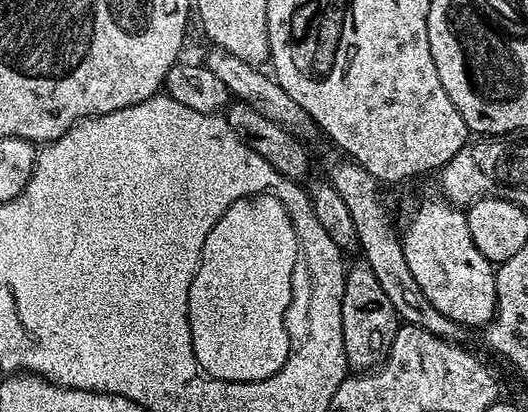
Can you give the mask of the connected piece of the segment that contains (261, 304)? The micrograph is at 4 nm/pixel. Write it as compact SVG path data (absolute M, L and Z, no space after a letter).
M251 194L247 198L229 204L229 208L213 224L209 236L205 236L205 244L201 252L201 260L197 272L193 276L193 284L187 297L187 319L191 329L191 343L200 370L209 378L220 378L226 382L260 382L277 372L287 362L293 349L293 341L287 335L287 309L291 306L291 281L295 278L295 265L301 262L301 235L295 231L291 223L291 214L276 194Z

